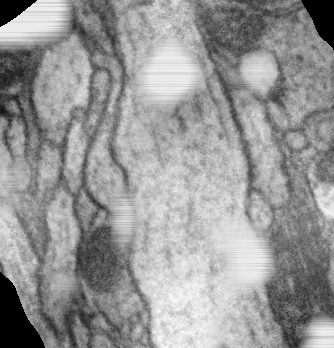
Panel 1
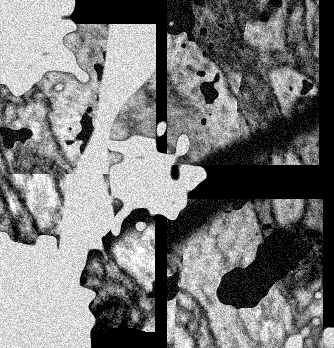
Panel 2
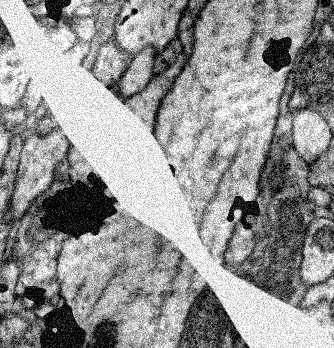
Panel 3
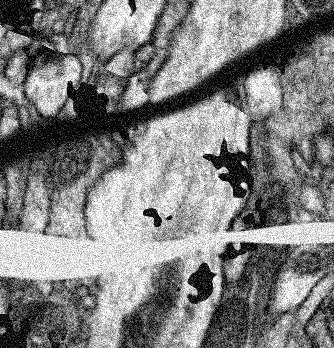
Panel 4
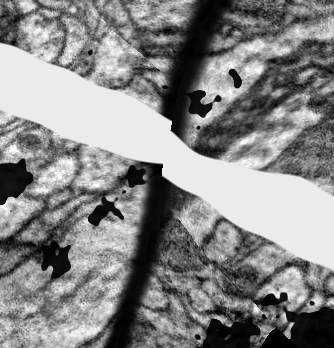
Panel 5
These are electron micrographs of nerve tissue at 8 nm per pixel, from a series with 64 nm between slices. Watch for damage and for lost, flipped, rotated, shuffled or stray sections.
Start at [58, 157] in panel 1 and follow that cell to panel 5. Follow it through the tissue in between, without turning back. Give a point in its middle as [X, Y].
[32, 149]

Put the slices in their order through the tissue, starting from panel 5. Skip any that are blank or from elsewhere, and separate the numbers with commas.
5, 4, 3, 2, 1

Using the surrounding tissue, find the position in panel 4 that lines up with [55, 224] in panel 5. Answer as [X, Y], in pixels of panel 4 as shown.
[167, 49]

